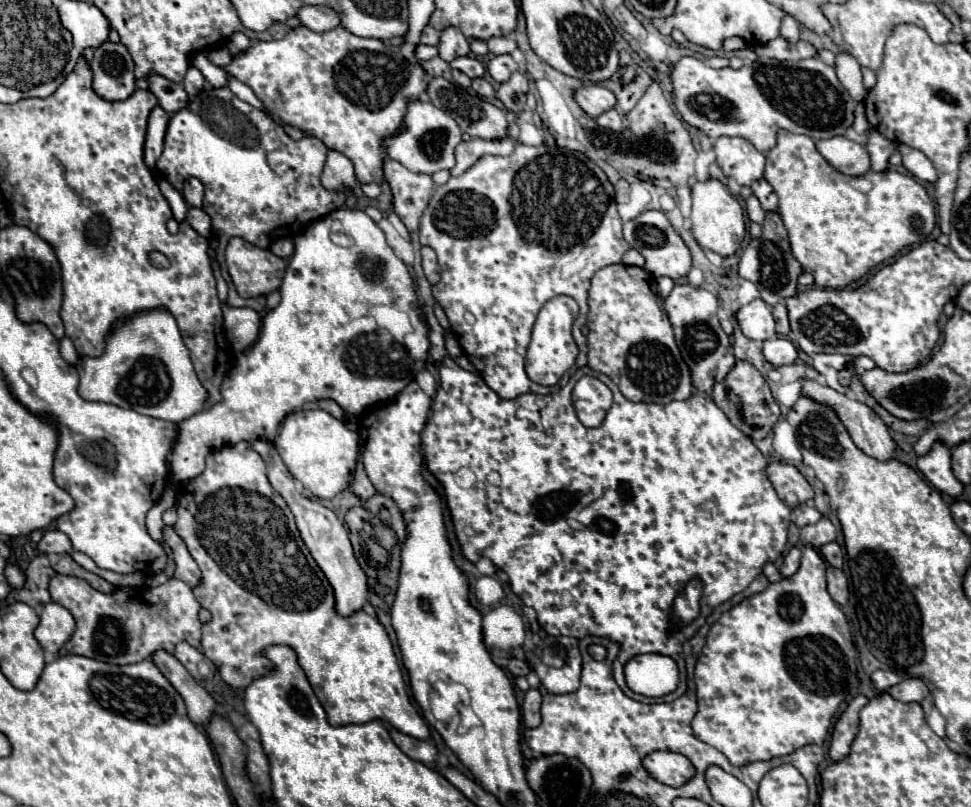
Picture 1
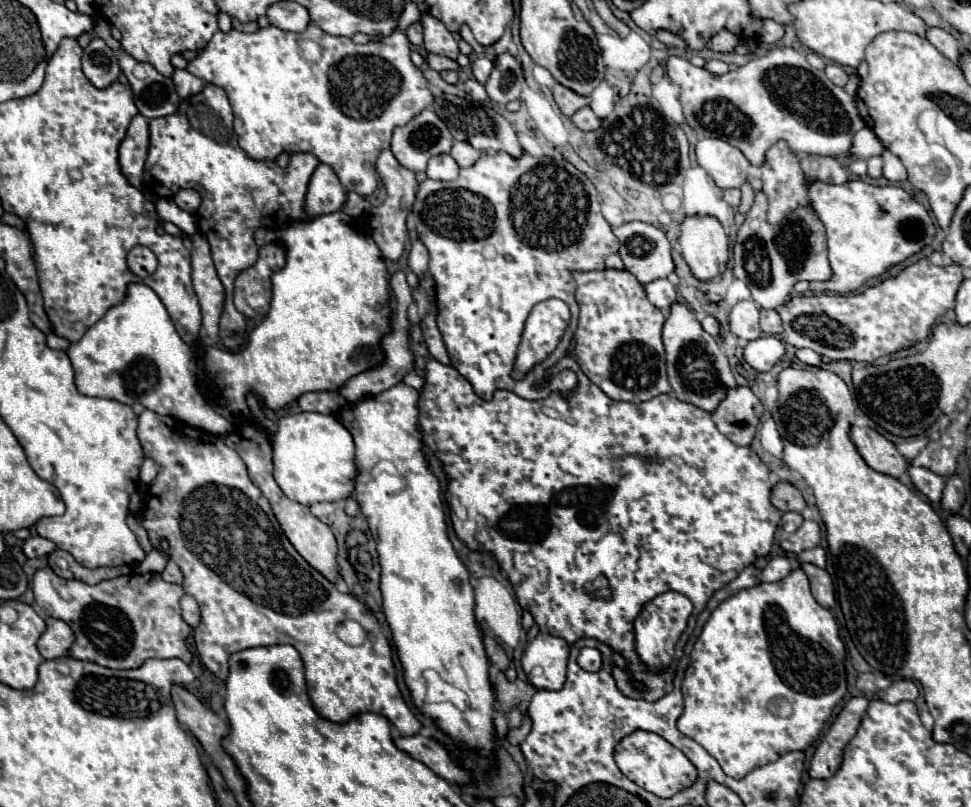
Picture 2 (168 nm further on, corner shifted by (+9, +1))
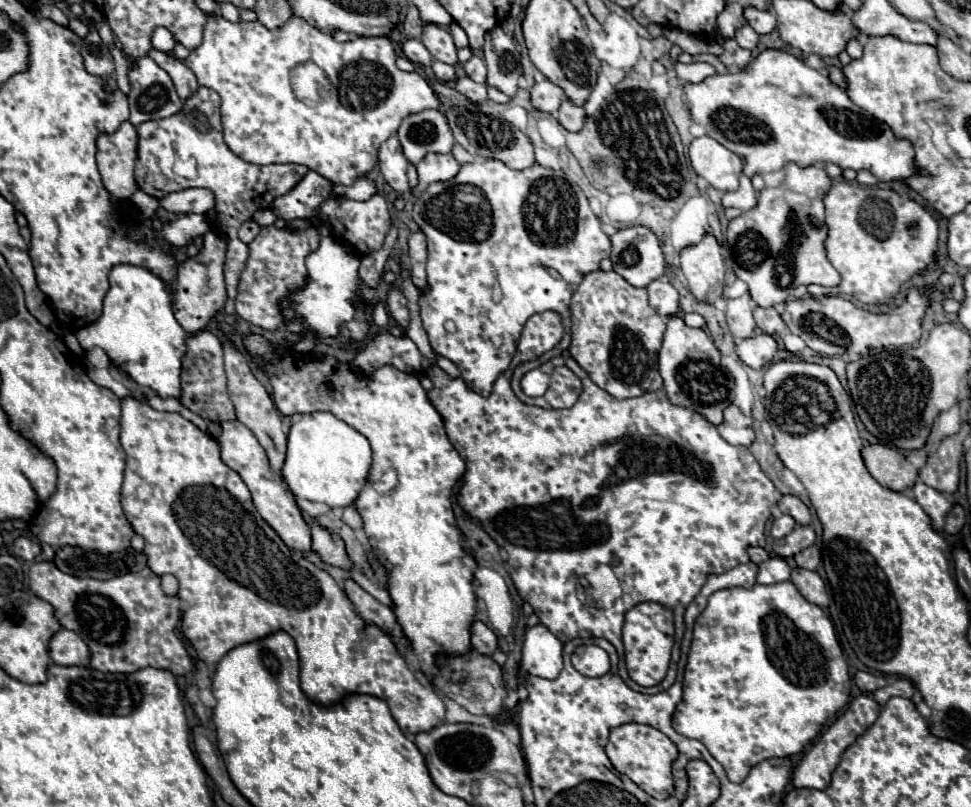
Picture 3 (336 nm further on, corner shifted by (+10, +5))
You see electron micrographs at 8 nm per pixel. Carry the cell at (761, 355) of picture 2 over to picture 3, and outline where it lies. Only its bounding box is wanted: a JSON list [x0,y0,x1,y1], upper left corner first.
[736,334,778,368]

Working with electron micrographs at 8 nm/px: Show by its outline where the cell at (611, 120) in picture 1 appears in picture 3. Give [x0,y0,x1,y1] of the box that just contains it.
[558,100,586,132]

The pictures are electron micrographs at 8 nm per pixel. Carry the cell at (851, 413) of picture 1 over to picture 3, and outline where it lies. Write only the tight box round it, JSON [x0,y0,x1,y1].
[862,446,918,492]

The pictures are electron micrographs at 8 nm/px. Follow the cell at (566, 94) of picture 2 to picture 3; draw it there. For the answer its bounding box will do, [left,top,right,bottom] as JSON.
[530,80,566,116]

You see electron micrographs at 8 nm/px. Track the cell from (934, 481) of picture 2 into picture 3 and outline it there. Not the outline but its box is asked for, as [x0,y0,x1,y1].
[912,480,952,532]

